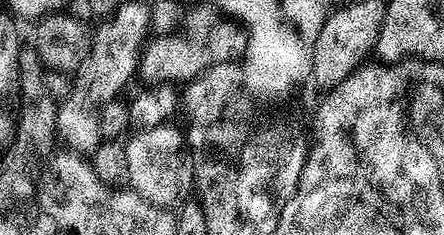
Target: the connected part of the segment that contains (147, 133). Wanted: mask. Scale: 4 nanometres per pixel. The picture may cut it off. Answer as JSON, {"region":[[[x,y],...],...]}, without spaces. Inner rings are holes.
{"region":[[[168,122],[151,127],[140,127],[131,141],[126,141],[128,166],[126,179],[131,180],[130,187],[143,200],[157,205],[159,208],[174,209],[175,203],[186,194],[195,180],[195,160],[187,149],[187,140],[179,128],[174,128],[174,123]]]}

